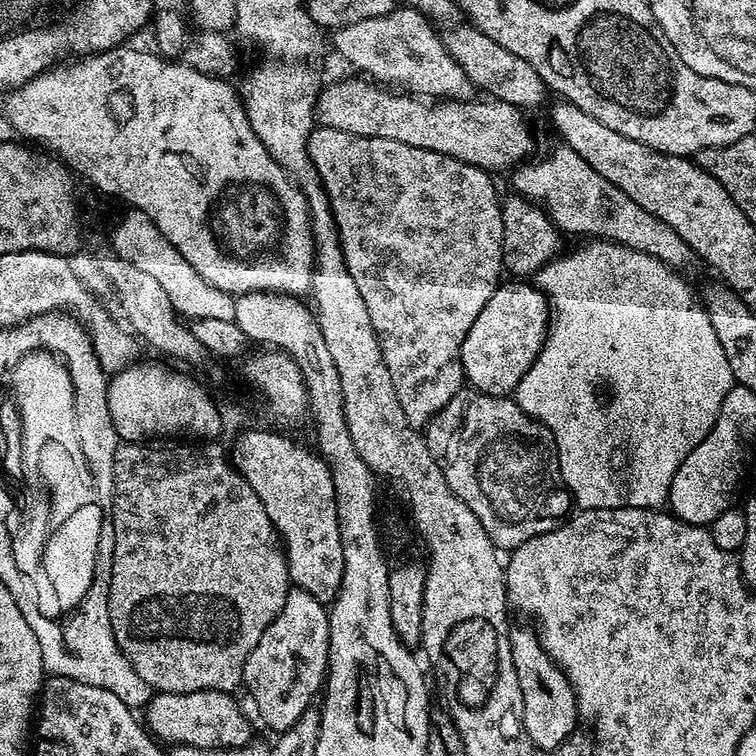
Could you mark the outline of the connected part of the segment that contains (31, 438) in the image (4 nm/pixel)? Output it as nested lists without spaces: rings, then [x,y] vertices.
[[[28,350],[28,353],[23,356],[24,353],[12,365],[10,373],[12,394],[10,396],[20,412],[21,434],[26,434],[28,446],[36,450],[42,442],[46,442],[46,438],[52,438],[64,444],[70,452],[74,452],[74,458],[83,458],[83,454],[78,454],[78,450],[82,448],[76,448],[80,440],[74,440],[74,436],[80,436],[80,429],[68,367],[55,352]]]

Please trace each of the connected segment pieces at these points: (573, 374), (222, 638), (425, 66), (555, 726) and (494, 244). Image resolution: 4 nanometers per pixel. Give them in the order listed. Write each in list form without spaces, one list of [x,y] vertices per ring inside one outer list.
[[[598,239],[581,244],[584,244],[581,248],[576,248],[573,252],[565,251],[534,274],[536,287],[547,296],[550,305],[548,336],[544,339],[538,358],[534,358],[530,370],[526,370],[522,382],[518,382],[514,399],[524,413],[551,432],[552,442],[556,446],[560,476],[577,509],[659,509],[667,505],[670,482],[674,482],[678,466],[682,466],[686,454],[690,454],[690,450],[694,450],[694,446],[698,446],[698,442],[702,442],[706,434],[710,434],[718,418],[718,410],[722,410],[726,394],[734,387],[730,362],[726,362],[726,350],[722,350],[722,342],[718,342],[718,334],[714,334],[714,326],[710,326],[708,311],[704,309],[697,293],[696,296],[692,293],[691,286],[684,281],[687,279],[677,269],[669,268],[650,254],[642,254],[633,248],[623,248],[621,244]]]
[[[121,442],[114,450],[114,482],[112,483],[112,506],[110,519],[114,526],[114,548],[110,559],[110,582],[108,583],[108,613],[114,638],[132,669],[142,678],[149,689],[156,692],[214,692],[235,693],[244,682],[246,658],[250,650],[258,646],[258,638],[274,622],[282,610],[290,591],[288,560],[275,526],[270,522],[258,494],[250,490],[246,478],[236,471],[231,459],[219,448],[219,443],[204,442],[193,446],[180,442],[177,448],[151,448],[148,442]]]
[[[396,6],[384,17],[367,18],[366,21],[335,29],[336,52],[360,71],[357,73],[381,85],[399,86],[420,98],[467,97],[464,95],[473,91],[472,84],[462,66],[458,66],[458,62],[454,62],[444,49],[441,33],[434,29],[427,16],[418,9]]]
[[[513,627],[508,633],[510,654],[514,658],[514,674],[518,674],[518,686],[522,689],[524,729],[533,748],[551,750],[557,748],[570,733],[577,731],[578,713],[576,695],[564,671],[553,662],[542,646],[535,627]]]
[[[316,126],[313,127],[308,139],[308,157],[320,175],[320,181],[328,195],[332,217],[340,235],[346,270],[350,270],[350,278],[354,278],[354,286],[358,286],[362,302],[366,302],[366,314],[370,314],[370,326],[374,326],[374,334],[378,334],[378,346],[382,346],[382,358],[386,358],[386,370],[390,370],[390,382],[394,382],[394,394],[398,394],[402,414],[406,414],[406,422],[410,422],[418,430],[423,429],[439,414],[442,406],[446,406],[450,398],[454,398],[454,394],[462,391],[465,379],[460,365],[460,347],[466,334],[470,334],[470,326],[474,326],[474,318],[482,314],[482,306],[490,302],[490,294],[494,294],[494,290],[502,283],[500,277],[500,272],[502,273],[504,268],[502,196],[496,193],[496,188],[492,185],[493,177],[483,168],[467,164],[458,158],[450,158],[446,154],[406,146],[402,142],[390,142],[390,138],[351,136],[333,128]]]

